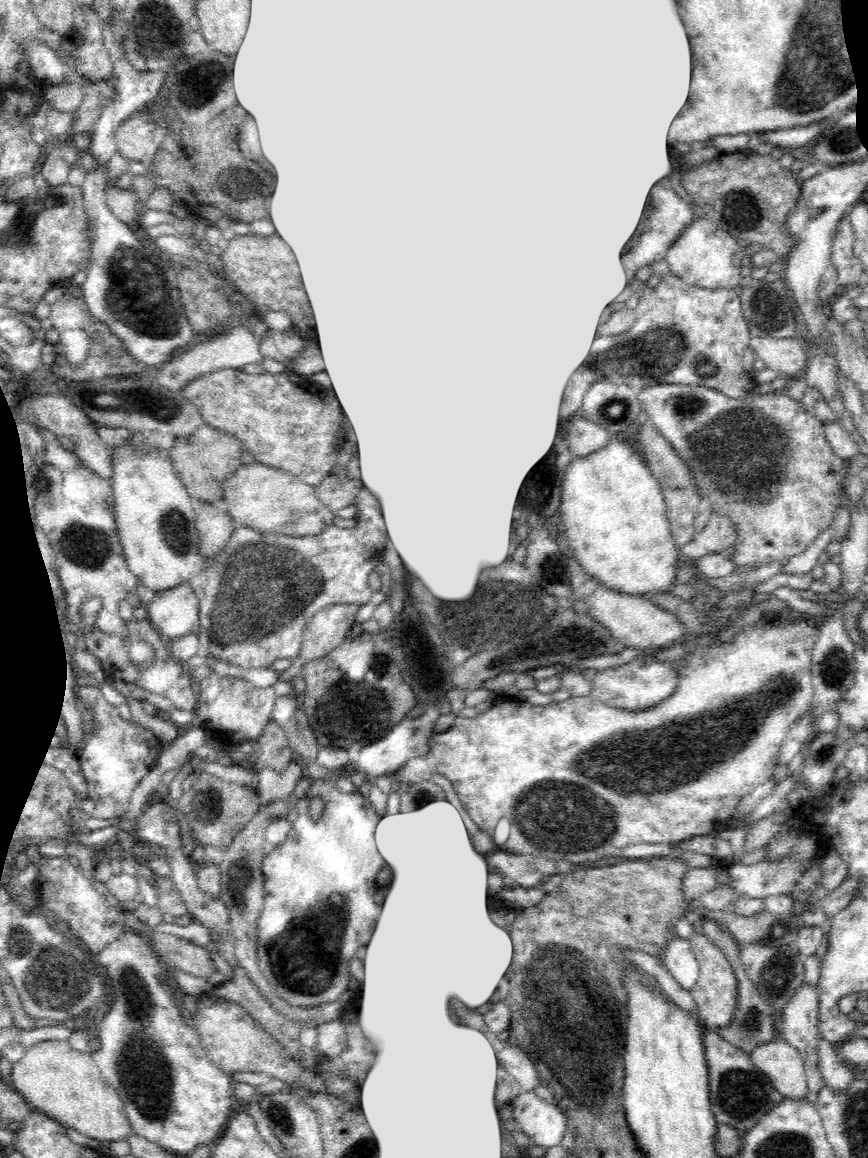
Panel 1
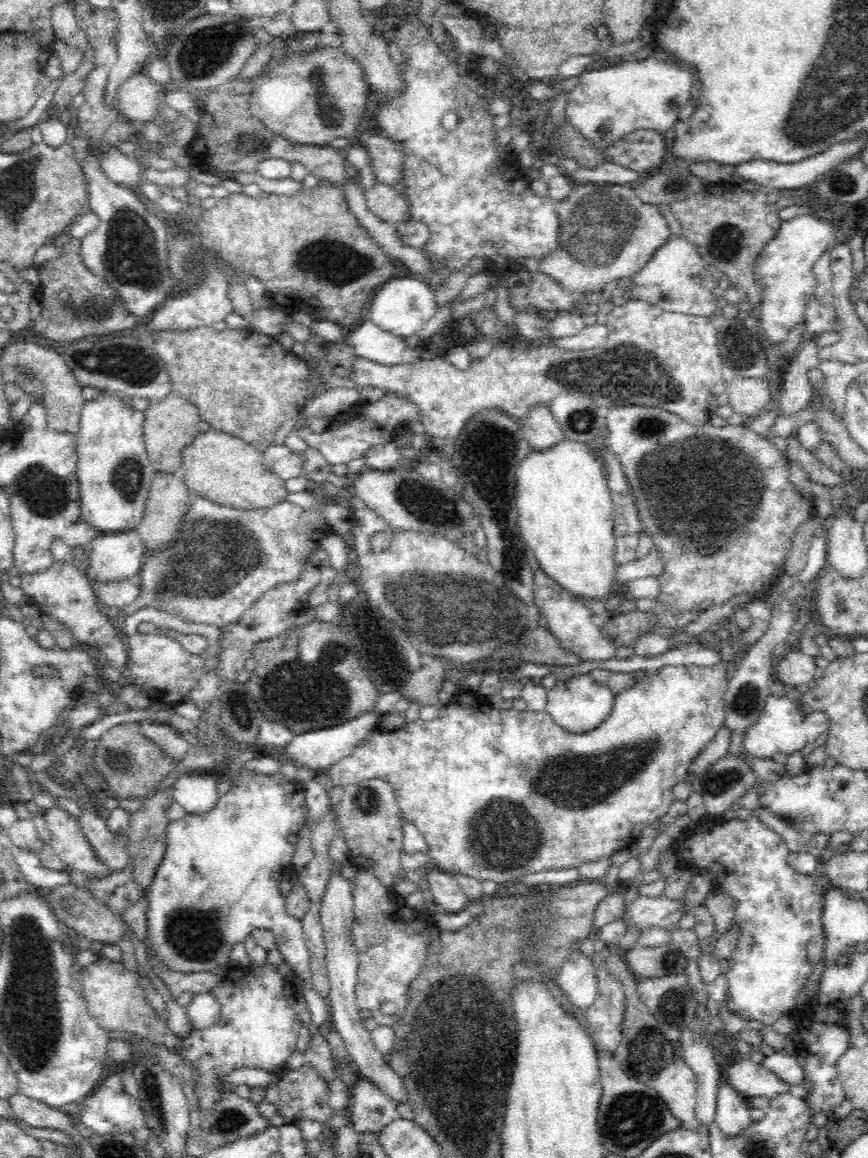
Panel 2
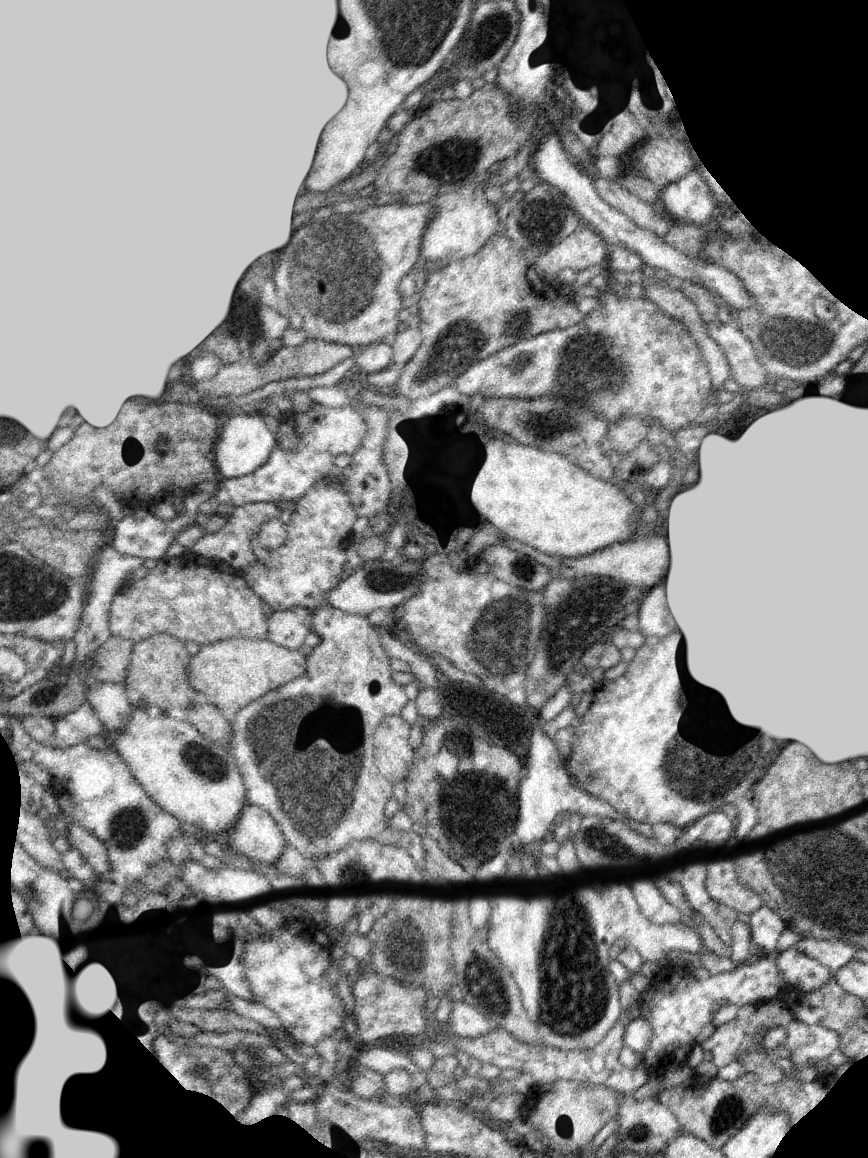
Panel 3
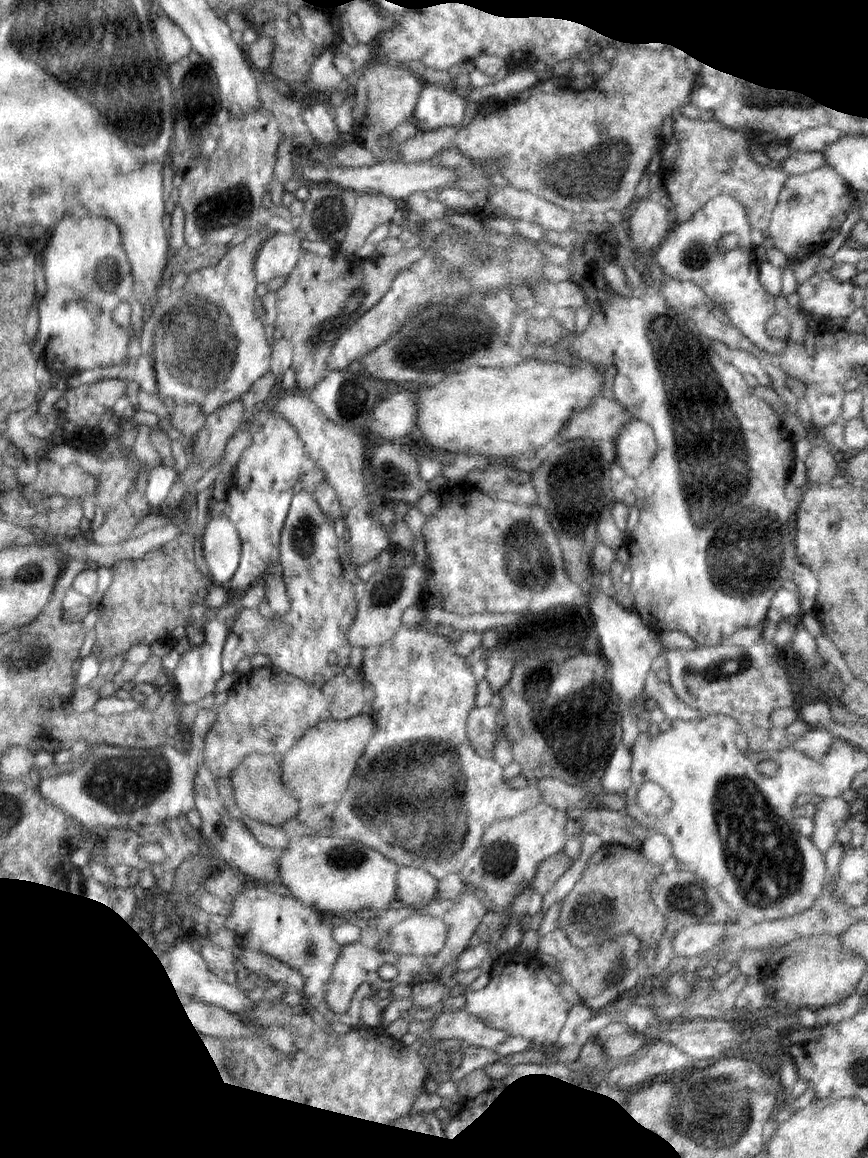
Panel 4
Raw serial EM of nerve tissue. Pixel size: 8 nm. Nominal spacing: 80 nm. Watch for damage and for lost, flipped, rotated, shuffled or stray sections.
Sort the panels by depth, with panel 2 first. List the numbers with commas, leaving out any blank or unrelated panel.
2, 1, 3, 4

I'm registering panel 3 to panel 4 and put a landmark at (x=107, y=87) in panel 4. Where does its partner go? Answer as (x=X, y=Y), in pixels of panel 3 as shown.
(x=393, y=7)

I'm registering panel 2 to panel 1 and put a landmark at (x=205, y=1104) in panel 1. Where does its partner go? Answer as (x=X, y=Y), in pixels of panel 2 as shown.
(x=80, y=1062)

